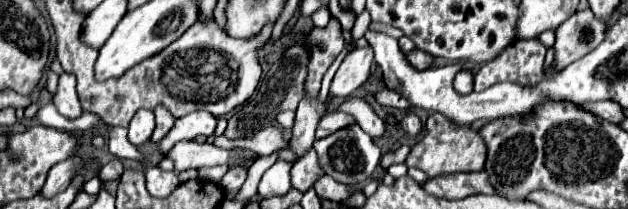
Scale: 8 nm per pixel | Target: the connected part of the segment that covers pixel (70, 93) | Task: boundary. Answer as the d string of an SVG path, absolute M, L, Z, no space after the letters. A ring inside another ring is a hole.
M62 73L60 83L58 83L58 93L54 97L54 105L68 119L76 119L82 115L82 107L76 95L76 81L72 79L72 75Z

